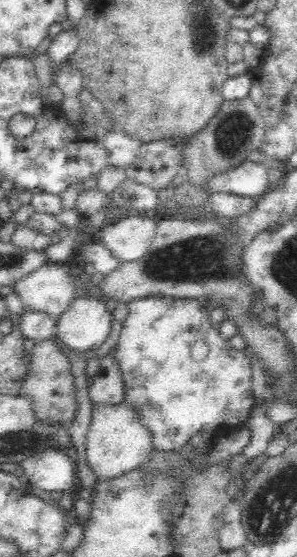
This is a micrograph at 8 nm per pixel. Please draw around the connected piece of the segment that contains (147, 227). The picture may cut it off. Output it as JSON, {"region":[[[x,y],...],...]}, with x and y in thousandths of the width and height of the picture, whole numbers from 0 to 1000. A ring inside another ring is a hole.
{"region":[[[508,382],[428,386],[394,399],[357,399],[337,417],[337,433],[374,458],[407,470],[478,463],[502,447],[529,411],[529,391]]]}

